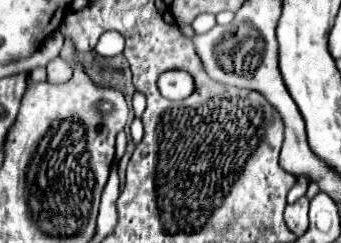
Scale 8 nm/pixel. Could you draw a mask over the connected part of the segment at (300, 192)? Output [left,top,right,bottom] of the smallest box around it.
[287,176,309,204]

